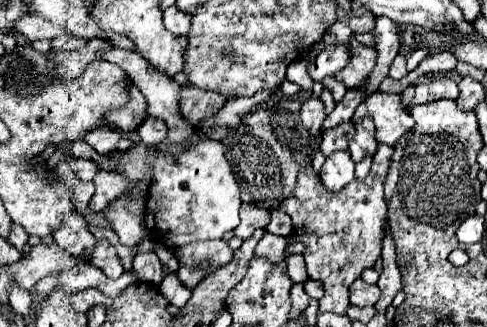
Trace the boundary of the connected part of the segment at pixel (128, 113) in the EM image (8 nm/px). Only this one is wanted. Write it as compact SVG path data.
M129 84L129 102L123 106L123 108L117 108L117 110L111 110L105 120L123 130L123 132L131 132L131 130L137 130L139 124L147 118L147 100L145 96L139 92L137 86Z

